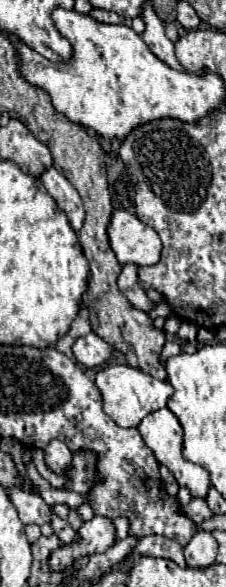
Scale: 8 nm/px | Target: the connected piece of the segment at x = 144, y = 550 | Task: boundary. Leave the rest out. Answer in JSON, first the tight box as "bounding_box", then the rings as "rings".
{"bounding_box":[133,535,187,569],"rings":[[[147,535],[135,545],[133,555],[151,555],[151,557],[171,559],[181,569],[187,569],[187,563],[185,563],[185,557],[183,557],[183,547],[175,539],[165,539],[165,537],[159,537],[159,535]]]}

